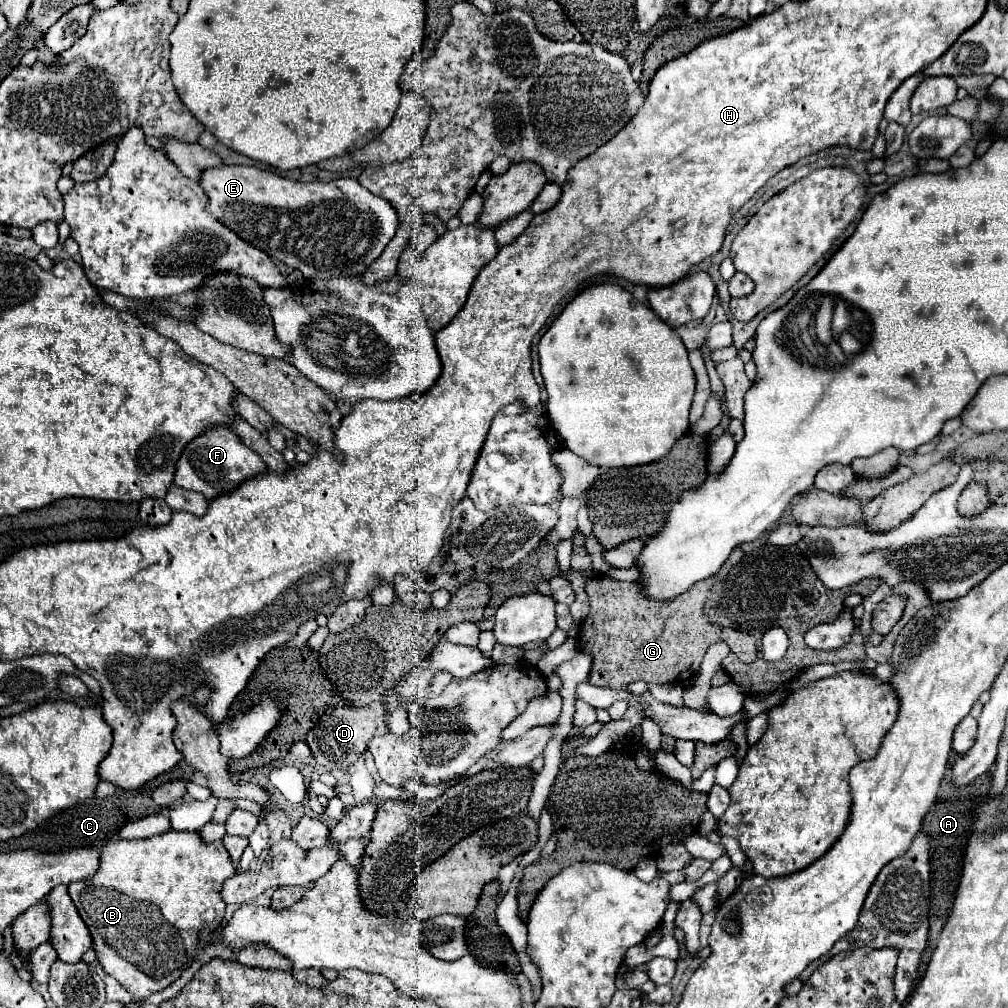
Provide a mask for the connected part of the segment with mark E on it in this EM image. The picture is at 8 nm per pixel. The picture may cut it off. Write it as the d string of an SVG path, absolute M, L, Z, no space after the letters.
M215 166L207 168L199 176L203 192L207 192L205 210L213 218L221 220L241 240L263 250L271 258L285 262L291 268L303 272L305 278L329 278L363 274L371 262L375 262L397 230L397 212L381 196L375 196L363 188L355 178L337 178L331 182L295 182L269 170L255 166Z

